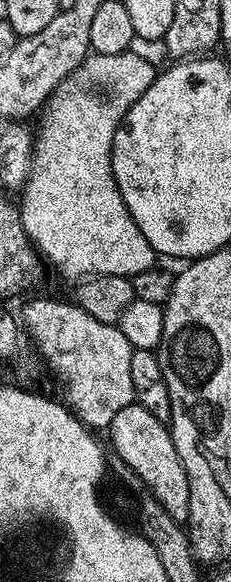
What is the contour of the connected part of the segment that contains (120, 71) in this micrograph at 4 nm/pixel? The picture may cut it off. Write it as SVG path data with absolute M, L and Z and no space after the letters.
M132 48L114 56L89 53L75 74L71 75L70 80L65 82L63 86L58 87L43 107L42 114L45 114L44 123L40 126L40 134L38 130L32 143L32 166L28 169L28 178L19 191L18 205L20 207L22 228L26 228L26 236L36 246L41 259L51 269L53 266L54 269L60 270L60 274L64 278L83 280L97 274L117 274L126 278L138 272L146 272L152 266L157 265L157 252L154 248L150 248L150 244L146 244L146 236L142 236L138 224L134 224L134 216L130 216L130 212L126 208L126 200L122 200L122 192L118 192L116 181L114 180L114 172L112 171L114 132L120 127L120 122L124 119L124 113L138 100L138 96L142 96L142 92L146 92L146 88L150 88L150 84L156 78L157 73L157 67L152 67L151 60L143 58L140 54L135 54L135 49Z

